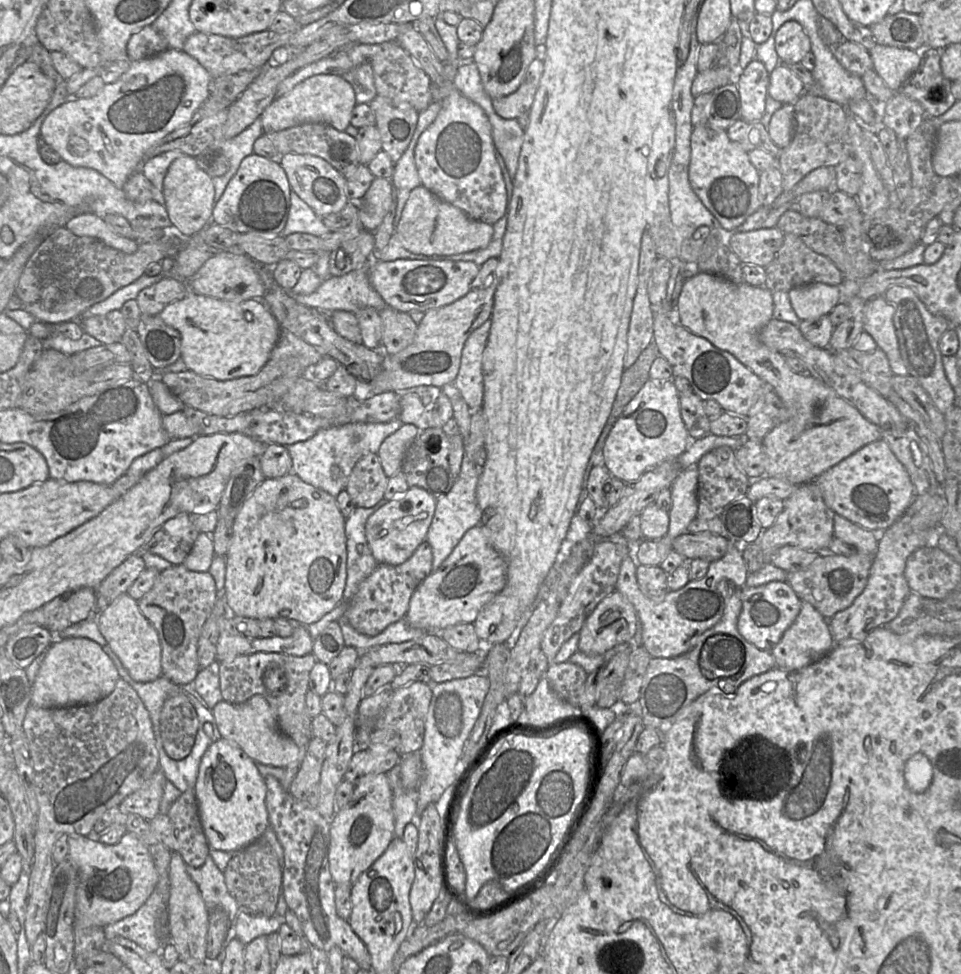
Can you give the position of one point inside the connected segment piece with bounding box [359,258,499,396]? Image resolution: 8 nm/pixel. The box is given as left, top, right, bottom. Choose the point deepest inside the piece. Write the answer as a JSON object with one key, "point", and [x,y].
{"point":[433,358]}

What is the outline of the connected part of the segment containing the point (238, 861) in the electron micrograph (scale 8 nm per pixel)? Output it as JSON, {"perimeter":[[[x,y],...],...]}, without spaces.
{"perimeter":[[[252,843],[236,851],[224,871],[225,883],[239,907],[247,907],[267,917],[276,915],[282,888],[282,867],[270,846]]]}

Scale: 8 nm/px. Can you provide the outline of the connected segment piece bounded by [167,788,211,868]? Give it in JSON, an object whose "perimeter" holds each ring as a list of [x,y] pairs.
{"perimeter":[[[194,788],[181,794],[167,816],[174,828],[175,851],[187,865],[196,868],[203,866],[211,847],[203,830]]]}

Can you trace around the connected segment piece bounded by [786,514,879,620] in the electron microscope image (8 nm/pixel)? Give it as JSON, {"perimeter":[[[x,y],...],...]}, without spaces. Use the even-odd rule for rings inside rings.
{"perimeter":[[[835,514],[834,536],[844,543],[854,546],[856,552],[848,556],[836,555],[830,551],[820,553],[806,569],[789,572],[786,580],[801,601],[810,603],[827,620],[848,608],[864,590],[877,550],[879,534]]]}

